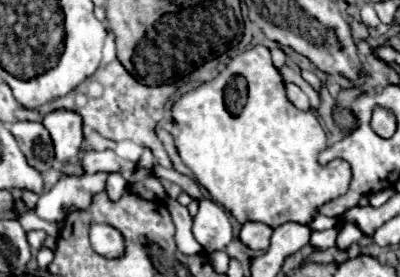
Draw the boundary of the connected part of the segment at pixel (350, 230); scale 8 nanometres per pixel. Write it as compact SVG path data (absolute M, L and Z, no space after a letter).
M348 222L348 224L344 224L342 230L340 230L340 234L338 234L338 238L336 238L336 246L342 248L342 250L346 250L352 242L358 242L360 238L362 238L362 230L360 230L356 224Z

